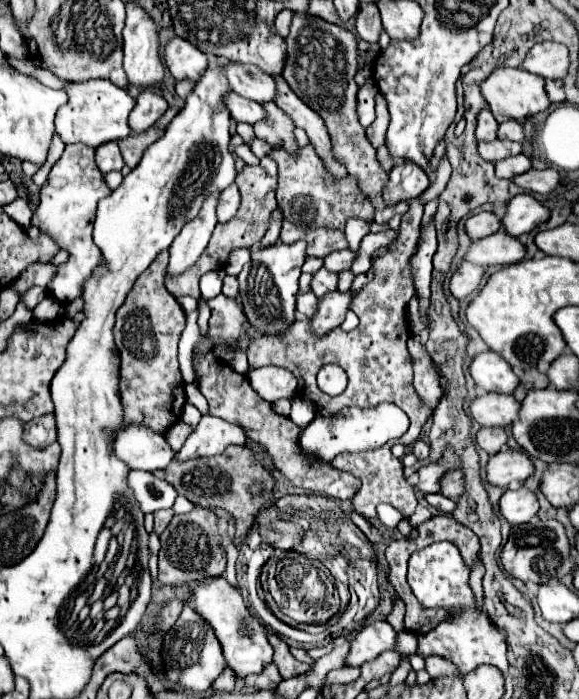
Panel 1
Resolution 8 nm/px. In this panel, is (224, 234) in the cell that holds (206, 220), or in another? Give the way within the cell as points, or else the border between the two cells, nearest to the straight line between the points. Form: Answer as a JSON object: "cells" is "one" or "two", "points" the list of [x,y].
{"cells":"two","points":[[167,276],[177,276],[178,274],[185,273],[186,270],[189,270],[201,258],[202,252],[210,243],[210,238],[218,223]]}

